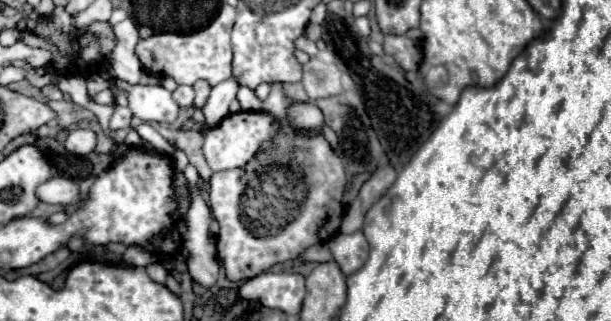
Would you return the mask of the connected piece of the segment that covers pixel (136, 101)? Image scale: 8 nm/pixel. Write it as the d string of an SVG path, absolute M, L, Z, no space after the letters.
M127 84L125 88L129 110L135 118L143 122L173 122L177 118L179 106L171 98L171 92L165 90L161 84Z

